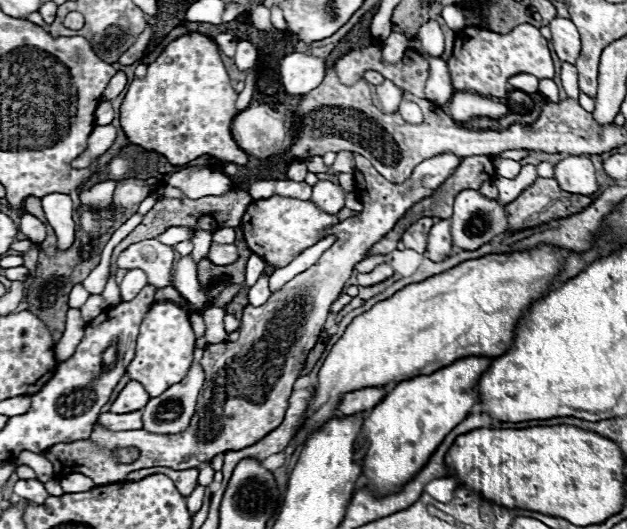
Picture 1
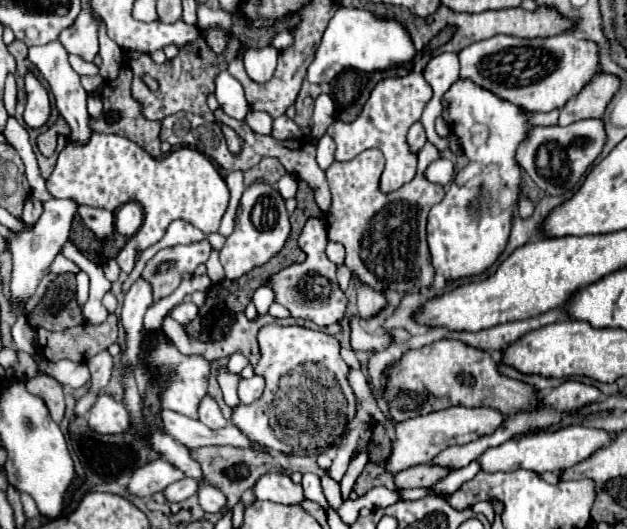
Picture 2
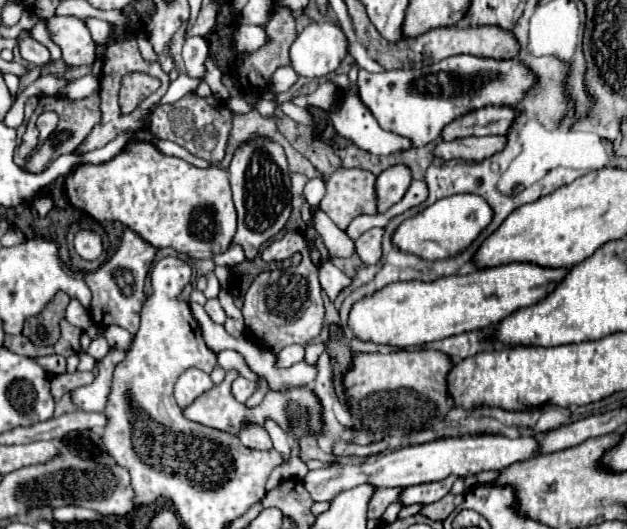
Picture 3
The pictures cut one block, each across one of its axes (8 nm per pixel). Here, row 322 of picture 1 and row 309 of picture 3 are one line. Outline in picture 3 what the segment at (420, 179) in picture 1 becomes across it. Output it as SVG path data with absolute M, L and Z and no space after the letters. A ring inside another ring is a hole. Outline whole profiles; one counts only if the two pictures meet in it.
M288 230L284 238L270 242L270 246L264 248L262 258L290 258L290 252L300 252L302 262L298 266L290 266L286 270L276 272L264 272L258 274L252 282L252 286L246 292L242 316L246 324L248 338L274 354L278 354L282 348L290 344L308 344L312 338L316 338L324 326L324 304L322 304L322 288L318 282L318 266L310 260L308 254L308 242L300 232Z

